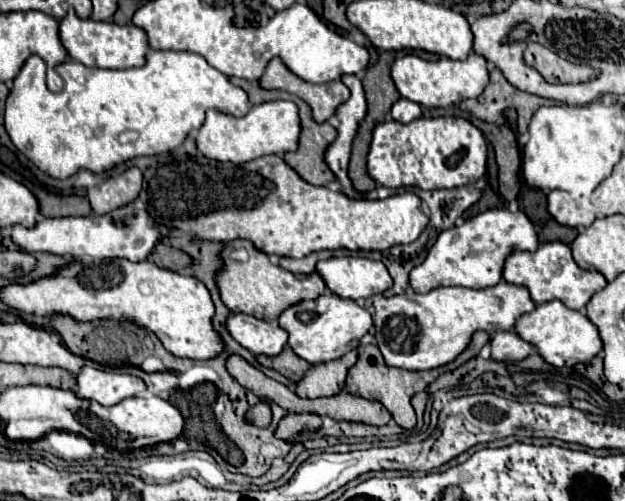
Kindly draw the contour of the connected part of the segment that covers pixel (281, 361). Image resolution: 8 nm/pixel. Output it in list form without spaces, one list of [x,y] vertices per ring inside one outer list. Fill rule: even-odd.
[[[283,348],[283,352],[281,352],[279,356],[273,356],[273,358],[257,356],[257,362],[263,364],[263,366],[271,366],[273,370],[283,370],[283,372],[285,372],[285,370],[291,370],[293,374],[287,372],[285,376],[289,376],[289,378],[293,378],[293,380],[299,380],[301,374],[311,368],[311,364],[305,362],[303,358],[299,358],[291,348]],[[295,370],[301,370],[301,372],[295,372]]]

